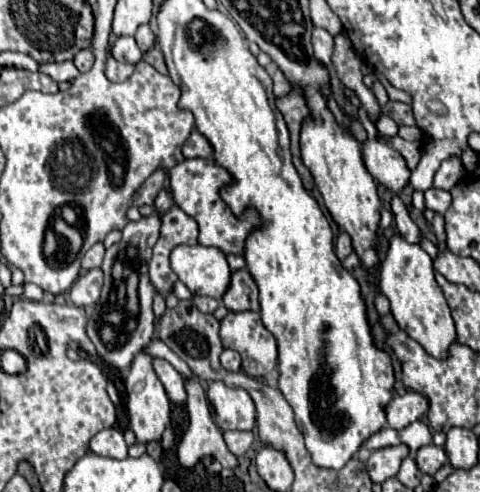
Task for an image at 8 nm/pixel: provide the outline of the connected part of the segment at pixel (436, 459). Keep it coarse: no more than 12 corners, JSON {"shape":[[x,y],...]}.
{"shape":[[435,444],[417,450],[415,462],[423,474],[433,476],[447,462]]}

